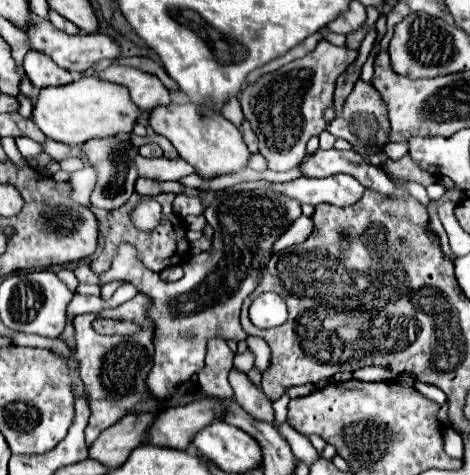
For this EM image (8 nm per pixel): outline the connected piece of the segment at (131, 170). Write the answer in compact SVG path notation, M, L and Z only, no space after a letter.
M96 138L96 140L88 140L84 146L84 156L86 160L96 168L98 172L98 180L96 180L96 188L92 192L92 206L96 208L108 208L108 210L116 210L118 206L122 206L134 192L134 180L136 176L136 166L132 164L134 156L138 154L138 150L126 140L126 138Z

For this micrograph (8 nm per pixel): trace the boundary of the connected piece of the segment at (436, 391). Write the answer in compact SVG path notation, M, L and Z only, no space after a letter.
M414 382L414 388L418 390L418 392L422 392L422 394L426 394L426 398L430 398L430 400L434 400L434 402L438 402L440 406L446 402L446 394L440 390L440 388L436 388L434 384L424 384L424 382Z

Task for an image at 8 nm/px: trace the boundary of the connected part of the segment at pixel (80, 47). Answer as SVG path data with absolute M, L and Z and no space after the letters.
M36 18L36 24L32 24L26 32L28 32L28 40L34 50L40 50L40 52L52 56L52 60L58 66L62 66L70 72L86 72L90 66L94 66L102 60L118 58L122 52L120 44L106 34L74 34L74 36L70 36L70 34L58 30L56 26L52 26L52 22L42 20L42 18Z

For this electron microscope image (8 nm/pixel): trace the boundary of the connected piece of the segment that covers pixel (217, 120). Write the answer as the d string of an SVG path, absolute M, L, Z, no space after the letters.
M168 104L152 110L150 114L150 126L156 134L166 136L178 154L194 168L196 174L204 180L212 180L222 174L232 174L242 168L246 168L252 152L246 148L240 130L228 122L222 114L208 112L208 116L202 116L196 112L194 104Z

